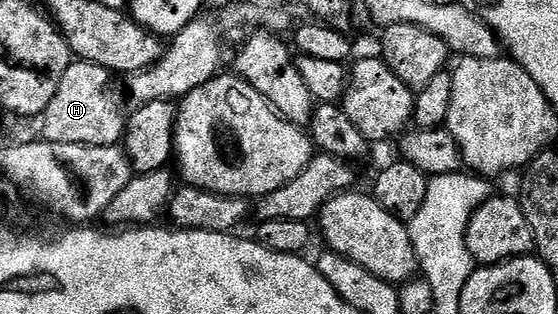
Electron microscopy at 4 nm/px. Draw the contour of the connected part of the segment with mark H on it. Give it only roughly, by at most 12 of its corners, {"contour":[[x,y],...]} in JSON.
{"contour":[[75,59],[48,110],[50,144],[115,147],[127,117],[104,66]]}

